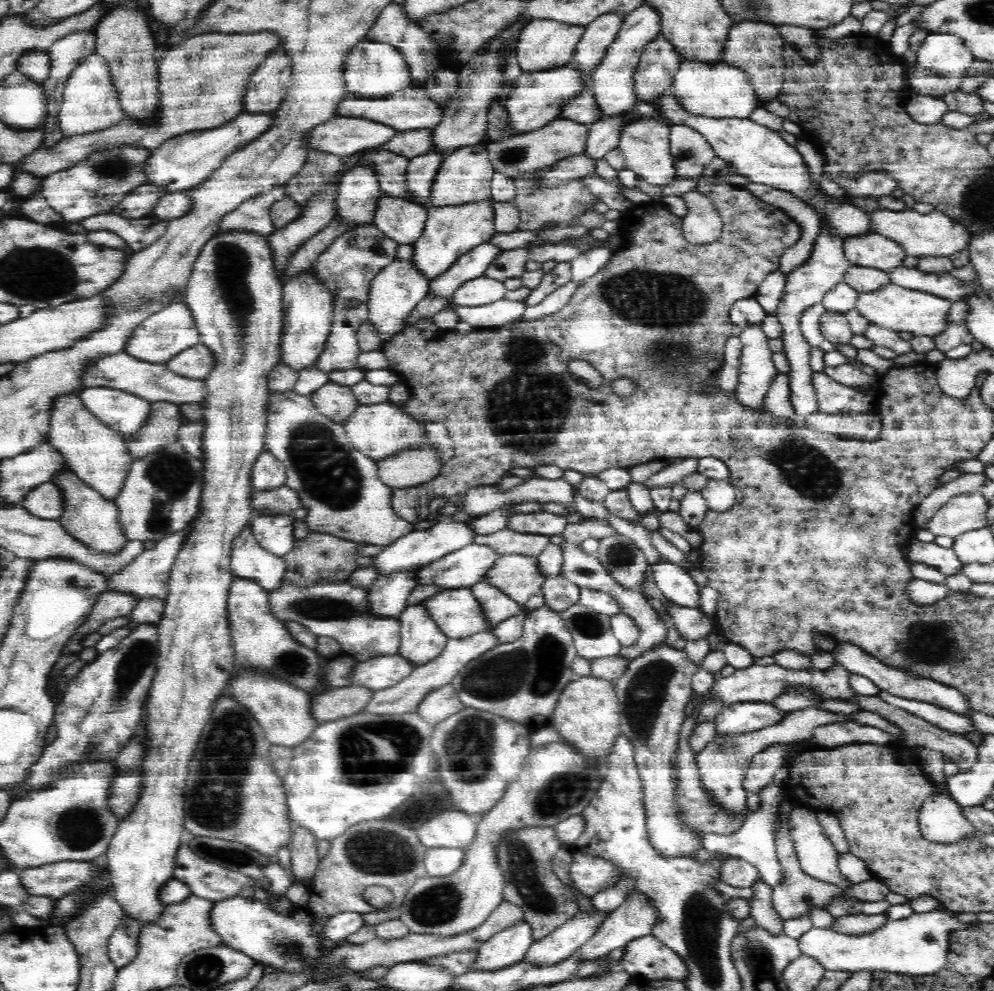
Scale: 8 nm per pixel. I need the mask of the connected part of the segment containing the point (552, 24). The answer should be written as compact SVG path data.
M538 18L524 25L520 36L518 37L514 57L521 71L542 72L558 66L564 66L571 62L576 43L580 40L585 26L579 24L570 24L558 20L544 20Z

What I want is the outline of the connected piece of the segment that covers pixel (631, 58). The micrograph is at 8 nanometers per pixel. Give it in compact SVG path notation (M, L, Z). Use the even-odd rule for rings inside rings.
M642 4L624 18L614 42L604 55L603 61L591 74L589 89L597 99L597 107L601 110L599 120L629 112L634 108L638 101L634 94L634 70L636 70L645 46L660 35L660 32L660 15L652 6Z

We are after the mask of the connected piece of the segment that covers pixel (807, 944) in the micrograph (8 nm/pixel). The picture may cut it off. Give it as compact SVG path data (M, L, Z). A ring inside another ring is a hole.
M941 907L934 911L912 913L902 919L888 920L877 932L842 934L838 930L812 927L798 938L798 947L825 966L825 970L857 972L885 970L896 974L933 974L947 964L950 933L962 930L967 924L958 921L956 912Z

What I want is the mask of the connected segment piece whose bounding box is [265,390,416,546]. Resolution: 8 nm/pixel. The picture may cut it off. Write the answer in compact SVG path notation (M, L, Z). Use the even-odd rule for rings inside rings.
M292 390L281 393L274 392L269 396L268 405L265 450L268 450L276 458L278 458L278 460L283 462L285 472L287 473L285 486L288 486L288 488L291 488L294 492L298 493L301 506L307 510L305 523L308 525L310 531L315 533L332 534L332 536L355 543L377 544L382 546L388 545L391 542L394 542L397 538L406 536L409 532L416 530L413 528L414 523L408 522L406 519L398 515L393 509L392 498L395 489L386 486L385 483L382 483L382 480L378 477L378 465L376 464L376 461L372 458L368 458L368 456L362 454L359 450L356 450L354 445L349 441L343 425L334 422L331 418L328 418L326 415L322 414L317 407L314 406L313 400L310 396L296 394Z

